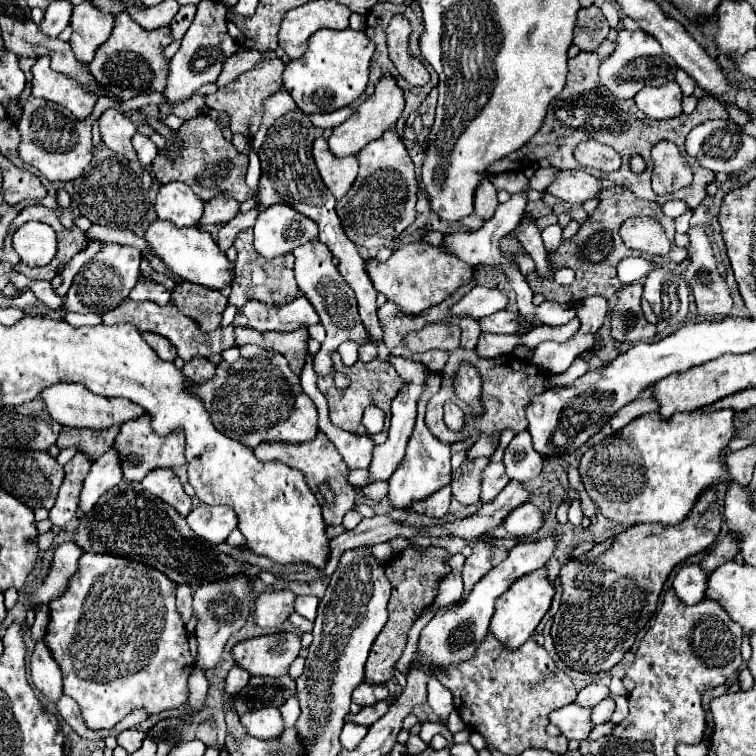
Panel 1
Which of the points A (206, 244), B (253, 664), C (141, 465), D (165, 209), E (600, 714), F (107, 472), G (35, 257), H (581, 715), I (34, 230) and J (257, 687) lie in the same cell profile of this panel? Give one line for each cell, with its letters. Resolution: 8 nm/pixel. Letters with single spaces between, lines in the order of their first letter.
A
B
C
D
E
F
G I
H
J

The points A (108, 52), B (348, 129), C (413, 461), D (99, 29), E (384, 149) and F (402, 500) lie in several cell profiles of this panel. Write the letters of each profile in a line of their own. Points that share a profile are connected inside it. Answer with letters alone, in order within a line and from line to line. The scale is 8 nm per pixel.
A
B
C F
D
E

